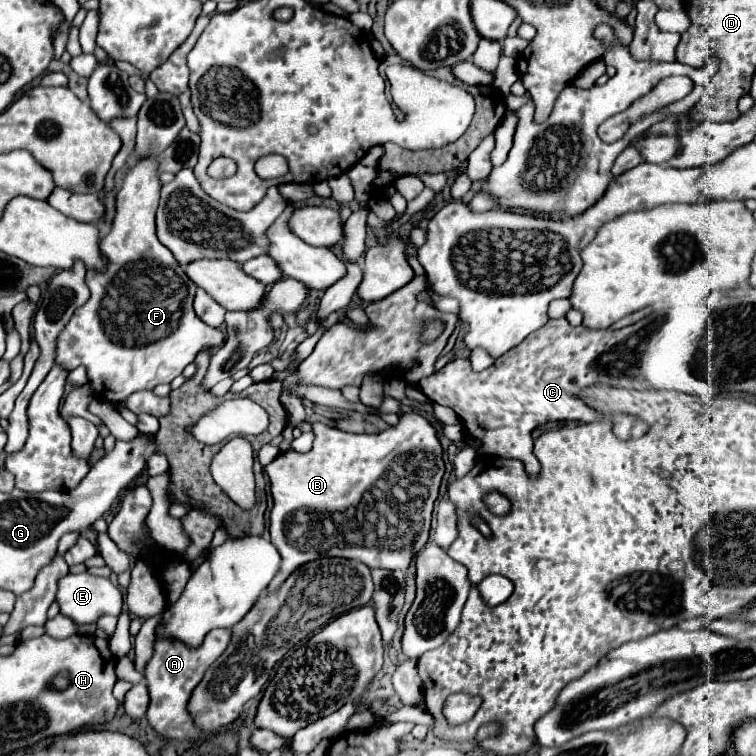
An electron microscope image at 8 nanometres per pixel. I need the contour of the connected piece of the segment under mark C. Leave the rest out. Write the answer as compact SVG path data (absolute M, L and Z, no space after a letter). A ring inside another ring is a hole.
M655 316L621 330L587 330L585 326L571 326L565 318L549 320L523 344L509 350L503 358L497 358L491 368L473 372L467 358L455 358L431 378L423 378L419 388L431 402L457 412L467 434L483 442L479 454L521 460L526 472L537 474L541 465L533 455L531 438L537 426L553 420L591 422L599 418L579 400L577 394L581 388L597 382L625 386L629 380L641 382L641 388L651 388L641 360L649 344L647 338L651 338L653 332ZM607 372L617 376L607 376Z

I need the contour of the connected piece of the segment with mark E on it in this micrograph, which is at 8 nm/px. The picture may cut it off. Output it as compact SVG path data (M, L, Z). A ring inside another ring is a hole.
M85 572L85 574L65 574L63 578L59 578L59 588L57 588L55 600L57 600L63 616L71 618L75 624L91 624L91 622L97 622L105 614L119 616L121 604L123 604L123 594L113 580L91 576Z

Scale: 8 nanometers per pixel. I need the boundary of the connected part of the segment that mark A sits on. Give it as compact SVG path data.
M229 628L211 630L211 634L205 636L203 644L193 650L179 640L155 636L153 656L145 664L145 670L143 670L147 688L149 688L149 696L151 696L149 710L147 710L147 720L149 720L151 728L155 728L159 734L163 734L167 738L175 738L175 740L183 740L183 738L197 740L199 738L201 730L197 726L193 726L193 720L187 712L187 700L189 700L193 688L201 682L205 670L223 654L223 650L229 646L229 642L231 642Z

